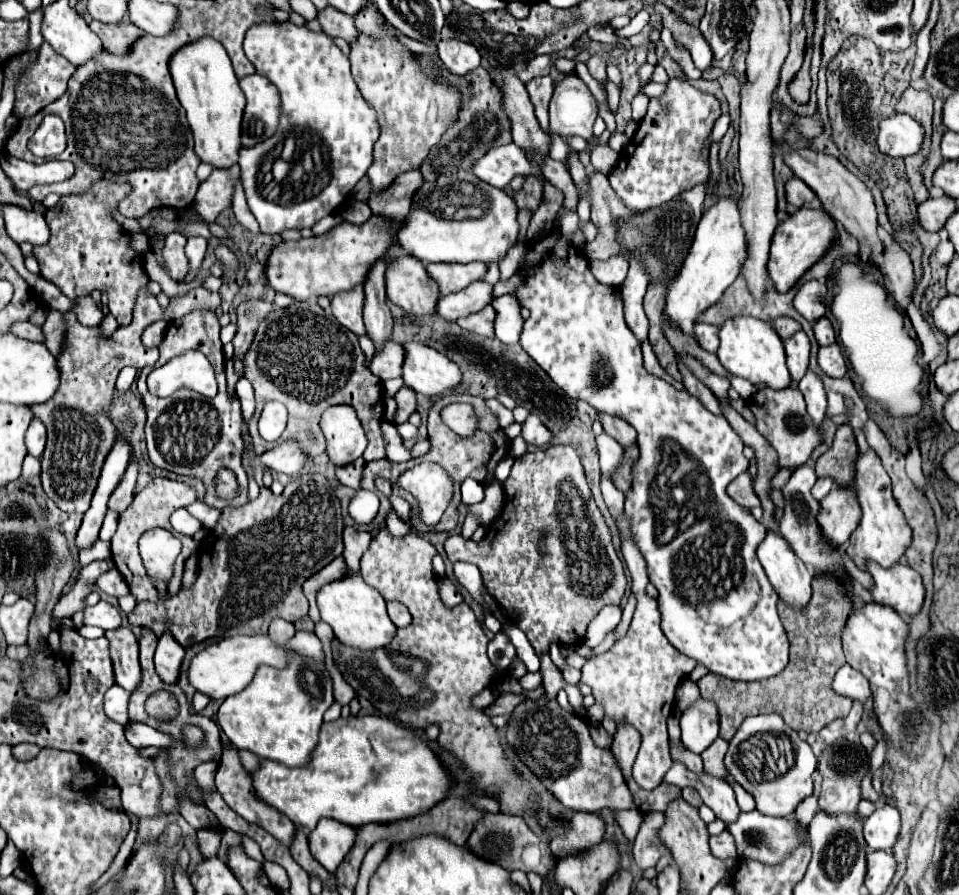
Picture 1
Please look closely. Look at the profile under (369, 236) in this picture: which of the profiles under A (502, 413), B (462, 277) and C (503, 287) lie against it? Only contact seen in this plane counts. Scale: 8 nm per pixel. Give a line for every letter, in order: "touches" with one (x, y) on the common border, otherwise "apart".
A: apart
B: apart
C: apart

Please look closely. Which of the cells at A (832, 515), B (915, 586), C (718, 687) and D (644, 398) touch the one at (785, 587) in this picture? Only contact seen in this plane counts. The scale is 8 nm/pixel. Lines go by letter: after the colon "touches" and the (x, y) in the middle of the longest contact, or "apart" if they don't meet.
A: apart
B: apart
C: touches (802, 606)
D: touches (763, 567)

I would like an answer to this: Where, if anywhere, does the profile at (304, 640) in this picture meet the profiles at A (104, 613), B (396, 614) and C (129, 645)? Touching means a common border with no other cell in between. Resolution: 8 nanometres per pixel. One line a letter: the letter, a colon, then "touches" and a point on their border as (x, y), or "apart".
A: apart
B: apart
C: apart

